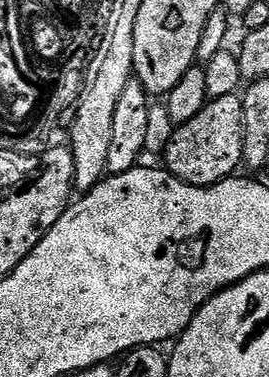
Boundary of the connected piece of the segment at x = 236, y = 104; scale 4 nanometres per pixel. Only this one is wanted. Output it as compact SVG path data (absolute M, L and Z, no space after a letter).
M237 93L212 98L189 122L178 124L163 154L164 168L188 185L214 185L242 168L243 103Z

